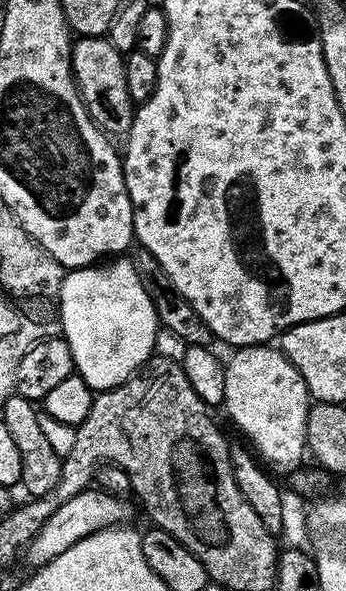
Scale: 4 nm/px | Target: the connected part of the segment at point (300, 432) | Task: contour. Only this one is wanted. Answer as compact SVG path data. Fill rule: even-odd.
M269 343L242 345L234 348L232 353L233 358L225 361L224 412L229 412L230 419L246 437L244 440L256 450L266 466L274 470L296 470L304 462L301 460L307 457L305 436L311 404L303 375L299 375L280 348Z

